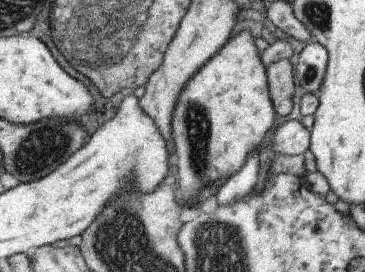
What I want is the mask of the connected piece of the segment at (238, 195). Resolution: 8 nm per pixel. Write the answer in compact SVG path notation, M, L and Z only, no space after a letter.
M258 153L247 155L244 165L218 189L215 198L218 205L230 205L240 201L244 195L253 190L259 170Z

